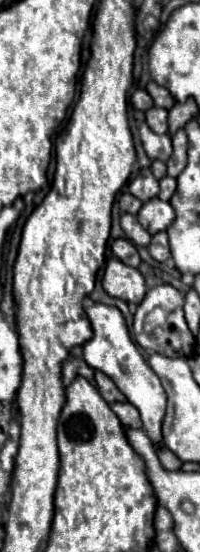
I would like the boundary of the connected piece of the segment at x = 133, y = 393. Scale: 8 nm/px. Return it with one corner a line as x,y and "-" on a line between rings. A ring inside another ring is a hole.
94,303
92,307
86,309
86,315
90,319
94,335
88,343
82,345
84,361
92,369
106,373
118,385
118,389
122,389
126,399
140,411
146,435
152,439
152,443
156,447
162,445
160,429
162,429
162,417
166,411
166,393
162,389
162,383
158,381
158,375
148,367
144,357
140,355
140,351
136,349
135,342
128,333
128,327
126,327
126,321
124,321
120,309
104,305
104,303

